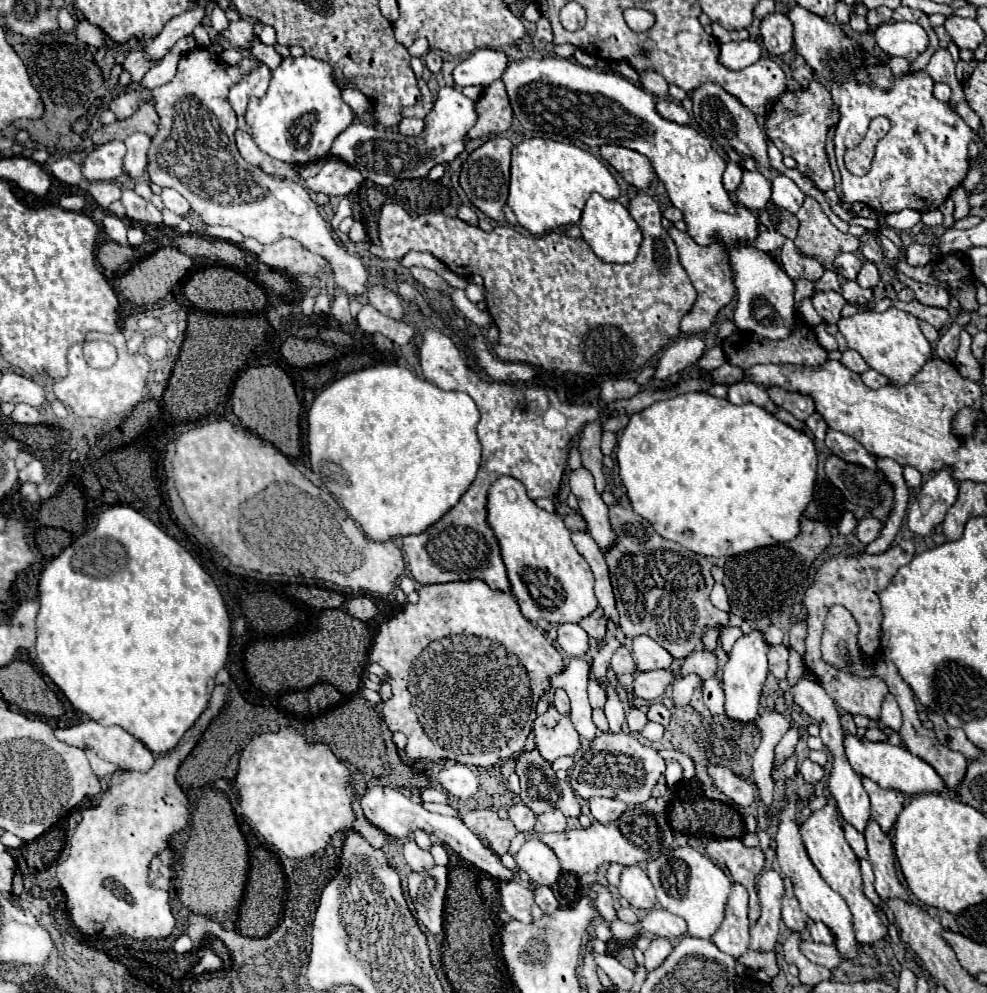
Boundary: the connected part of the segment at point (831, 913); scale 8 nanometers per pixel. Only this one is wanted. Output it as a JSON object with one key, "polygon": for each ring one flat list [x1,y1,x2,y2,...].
{"polygon":[[816,796,812,798,810,802,802,802,802,800,794,800,794,798,788,798,788,800,782,800,780,802,780,824,778,824,778,834,776,834,776,856,778,856,778,862,780,862,780,868,782,872,792,880,794,884,794,894,800,902,800,908,814,920,814,922,824,922,830,930,832,930,832,936,834,936,834,946,836,950,840,950,842,958,844,960,856,960,858,958,858,942,854,938,854,928,852,928,852,912,848,910,848,904,844,902,844,898,834,892,824,880,822,876,818,874,816,866,810,862,806,850,804,850,804,844,800,840,800,832,798,832,798,826,794,824,794,816,798,812,798,808,802,806,810,806,812,810,818,810,826,804,826,798,824,796]]}

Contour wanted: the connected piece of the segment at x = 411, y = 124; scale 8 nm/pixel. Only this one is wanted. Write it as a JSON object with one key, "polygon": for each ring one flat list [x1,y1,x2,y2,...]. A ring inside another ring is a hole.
{"polygon":[[402,118,400,122,400,134,404,136,420,136,424,128,424,122,420,118]]}

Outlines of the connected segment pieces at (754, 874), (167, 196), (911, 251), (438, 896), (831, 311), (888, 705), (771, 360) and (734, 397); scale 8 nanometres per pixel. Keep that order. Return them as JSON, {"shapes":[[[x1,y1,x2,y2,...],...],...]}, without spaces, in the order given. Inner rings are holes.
{"shapes":[[[736,838,726,840,708,840,706,854,718,862,724,864,730,870,730,876,734,882,742,884,750,894,750,914,748,918,756,922,760,916,760,900,756,892,756,880,760,872,764,870,764,854,760,848,746,848]],[[164,188,160,196,162,196,162,200,164,200,164,206,166,206,168,210,172,210,174,214,184,216,184,214,190,212,190,204,188,204,176,190,172,190,172,188]],[[912,244,910,248,906,248,906,260,912,266,924,266,930,258,932,258,932,248,930,246,922,246,922,244]],[[432,866,424,874,412,872,408,876,408,894,416,910,418,924,426,926,432,934,442,932,442,910,448,888,448,868]],[[820,290,812,296,812,304,816,308,816,312,822,316,822,320,830,322,830,324,836,324,838,318,840,318,840,312,842,308,848,304,844,300,844,296,840,292,834,292,834,290]],[[888,694,888,696,884,698,882,714,880,714,880,722,882,722,884,726,896,730,896,732,898,732,900,726,902,726,902,712,900,712,898,702,896,702,896,698,894,698,892,694]],[[802,318,800,322,796,320,794,330,784,338,784,340,768,340,768,338,760,338,756,334,732,334,730,338,724,340,724,354,728,364,732,366,740,366,740,368,750,368,756,364,800,364,800,366,822,366,824,362,828,362,828,352,818,344,816,332,810,324,806,324]],[[736,382,728,388,728,400,732,404,746,404,746,402,752,402,768,412,776,412,776,404,770,400,770,396,766,394,766,388,762,388,760,384,754,384,754,382]]]}

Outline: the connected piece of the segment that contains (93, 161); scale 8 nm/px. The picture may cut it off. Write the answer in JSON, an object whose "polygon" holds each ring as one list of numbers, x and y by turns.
{"polygon":[[106,142,100,148,92,150,82,162,82,176,88,182,98,180,116,180,122,176,122,158,126,154,124,142]]}

